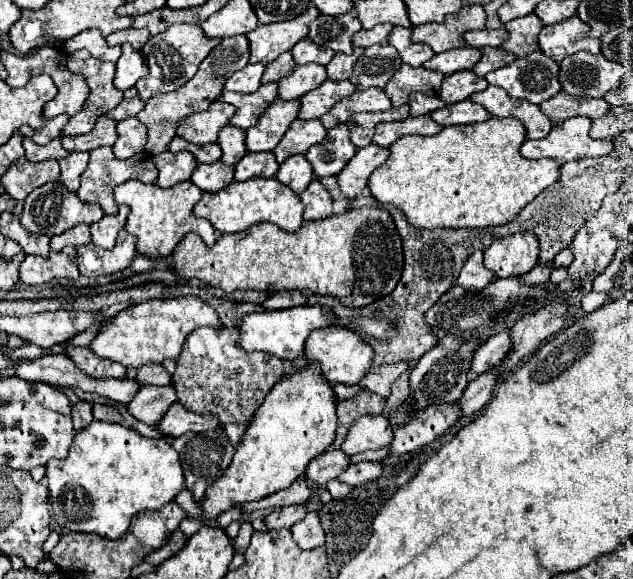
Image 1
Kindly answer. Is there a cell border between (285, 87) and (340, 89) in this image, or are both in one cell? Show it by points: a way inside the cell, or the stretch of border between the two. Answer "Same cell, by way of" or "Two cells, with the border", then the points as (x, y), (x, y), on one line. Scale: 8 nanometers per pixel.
Two cells, with the border (299, 100), (303, 95), (305, 95), (305, 93), (308, 93), (309, 91), (316, 89), (321, 83), (323, 83), (323, 81), (326, 81), (327, 79)

